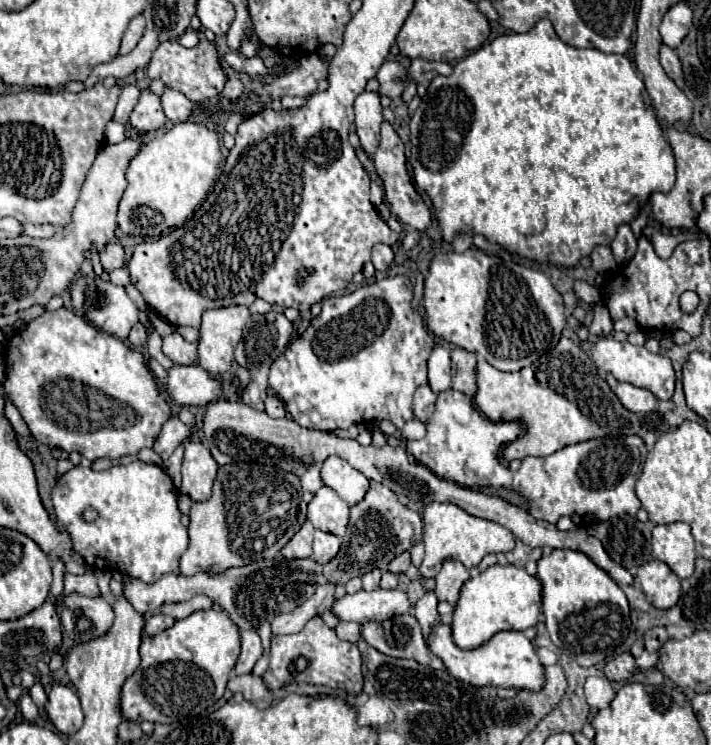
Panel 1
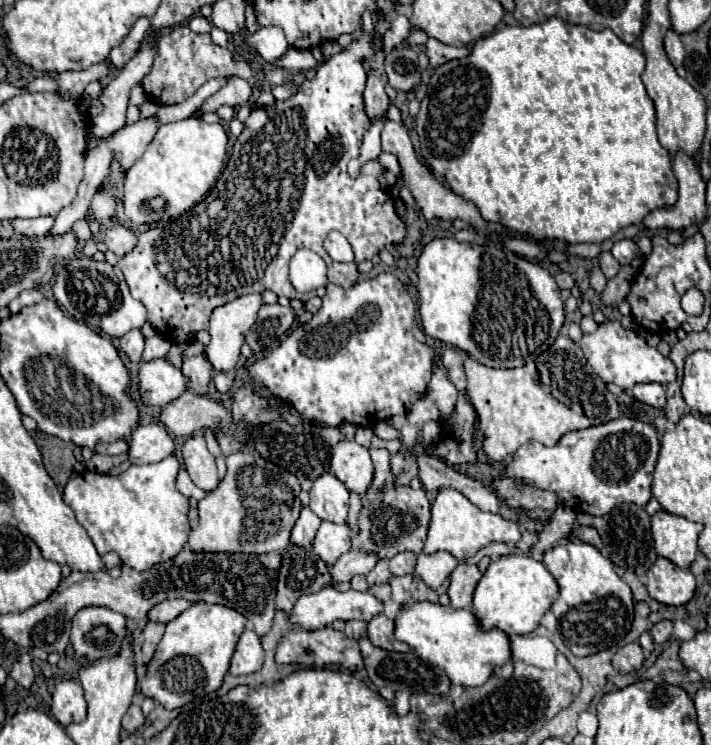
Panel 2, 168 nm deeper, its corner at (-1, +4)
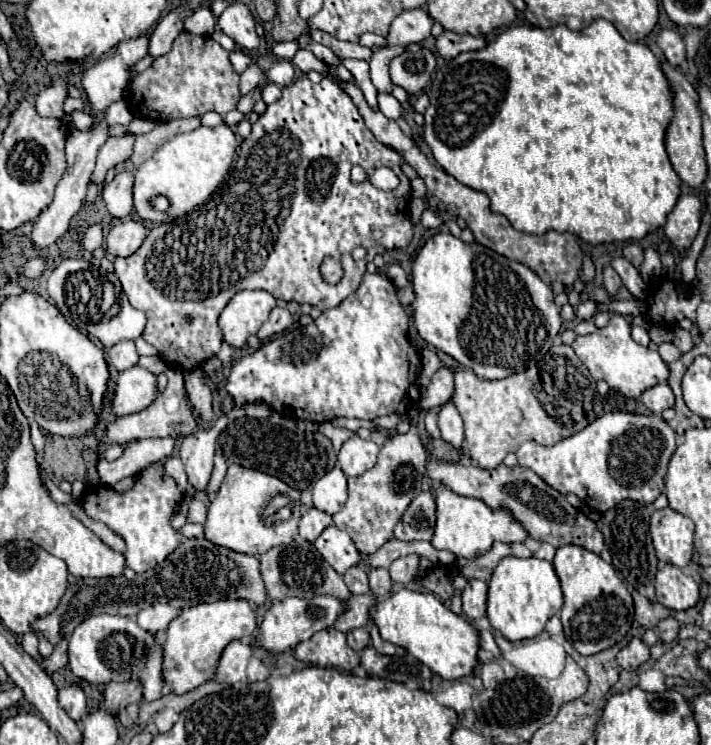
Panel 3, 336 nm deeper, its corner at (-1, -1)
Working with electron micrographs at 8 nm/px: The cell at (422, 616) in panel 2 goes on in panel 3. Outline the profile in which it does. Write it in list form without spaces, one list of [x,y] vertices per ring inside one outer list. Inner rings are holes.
[[[400,589],[388,599],[376,601],[370,609],[370,619],[378,627],[384,641],[404,647],[410,655],[428,665],[442,679],[454,681],[458,677],[470,675],[478,665],[478,631],[464,617],[446,609],[432,593]]]

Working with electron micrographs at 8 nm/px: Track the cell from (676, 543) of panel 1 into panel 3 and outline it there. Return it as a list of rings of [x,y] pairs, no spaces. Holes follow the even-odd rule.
[[[670,507],[656,509],[650,517],[650,537],[662,563],[686,567],[692,561],[694,523],[686,515]]]

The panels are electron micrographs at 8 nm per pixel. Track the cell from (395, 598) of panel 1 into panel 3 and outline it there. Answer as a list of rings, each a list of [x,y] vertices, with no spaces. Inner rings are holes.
[[[286,597],[282,601],[274,601],[270,609],[264,615],[264,621],[258,629],[256,643],[260,649],[268,653],[284,653],[292,651],[300,641],[310,639],[314,633],[332,627],[336,617],[340,615],[340,609],[344,609],[342,601],[336,601],[336,597],[312,597],[312,599],[300,599],[300,597]]]

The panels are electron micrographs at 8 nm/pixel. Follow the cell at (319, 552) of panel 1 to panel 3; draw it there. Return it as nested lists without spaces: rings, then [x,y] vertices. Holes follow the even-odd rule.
[[[334,525],[326,527],[322,535],[314,541],[314,545],[320,551],[320,555],[328,561],[328,565],[336,569],[340,575],[344,575],[352,565],[360,561],[360,553],[352,537],[348,537],[348,533]]]

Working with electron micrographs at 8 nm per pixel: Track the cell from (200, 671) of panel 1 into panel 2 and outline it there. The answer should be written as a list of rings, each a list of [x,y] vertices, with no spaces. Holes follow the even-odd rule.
[[[196,602],[176,620],[166,624],[166,632],[146,666],[146,676],[140,680],[140,694],[162,704],[166,710],[176,710],[190,704],[196,696],[216,692],[228,674],[232,654],[244,632],[244,616],[232,608],[218,604]]]

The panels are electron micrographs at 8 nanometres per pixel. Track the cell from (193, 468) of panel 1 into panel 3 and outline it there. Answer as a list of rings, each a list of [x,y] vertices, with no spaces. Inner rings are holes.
[[[222,415],[216,420],[212,429],[198,429],[182,437],[180,459],[186,467],[188,481],[194,489],[204,489],[208,485],[217,438],[228,423],[230,423],[228,417]]]

